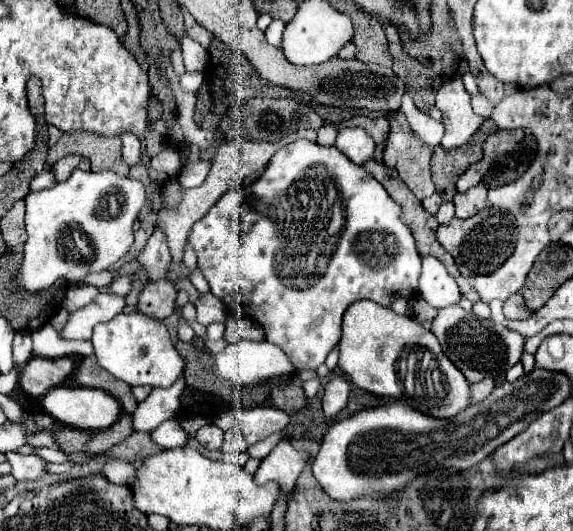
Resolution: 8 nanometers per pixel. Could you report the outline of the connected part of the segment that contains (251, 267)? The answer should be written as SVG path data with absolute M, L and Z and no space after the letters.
M297 139L289 145L285 145L281 151L277 151L275 157L271 157L263 175L255 183L251 183L249 187L229 189L205 213L205 217L193 225L193 229L189 233L189 243L193 245L193 249L197 253L199 267L209 283L211 293L215 297L219 297L221 301L241 301L245 315L263 327L265 339L269 343L279 345L287 353L289 361L293 363L293 367L297 371L317 369L327 359L329 351L341 339L341 317L351 303L355 303L359 299L371 299L383 307L389 307L397 297L405 297L405 299L417 297L417 277L419 277L419 269L421 269L421 261L419 261L421 257L415 249L415 239L409 233L409 227L401 221L399 205L393 203L393 199L387 195L387 191L381 187L379 181L375 181L369 173L365 173L365 169L361 165L355 165L337 147L321 147L321 145L311 143L307 139Z

